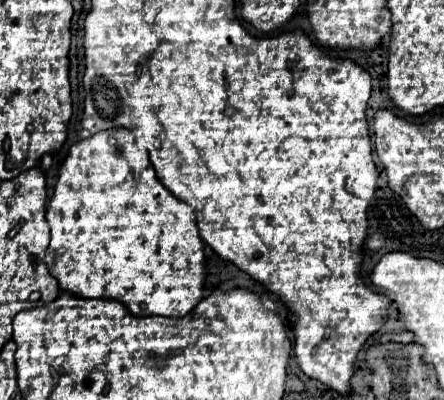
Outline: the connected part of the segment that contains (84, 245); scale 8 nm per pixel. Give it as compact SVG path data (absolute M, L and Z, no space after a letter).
M106 129L74 143L58 169L54 195L46 209L52 239L44 263L60 287L76 297L116 299L134 315L184 317L200 299L204 285L204 243L196 227L196 211L178 201L160 181L144 149L132 149L128 129Z

